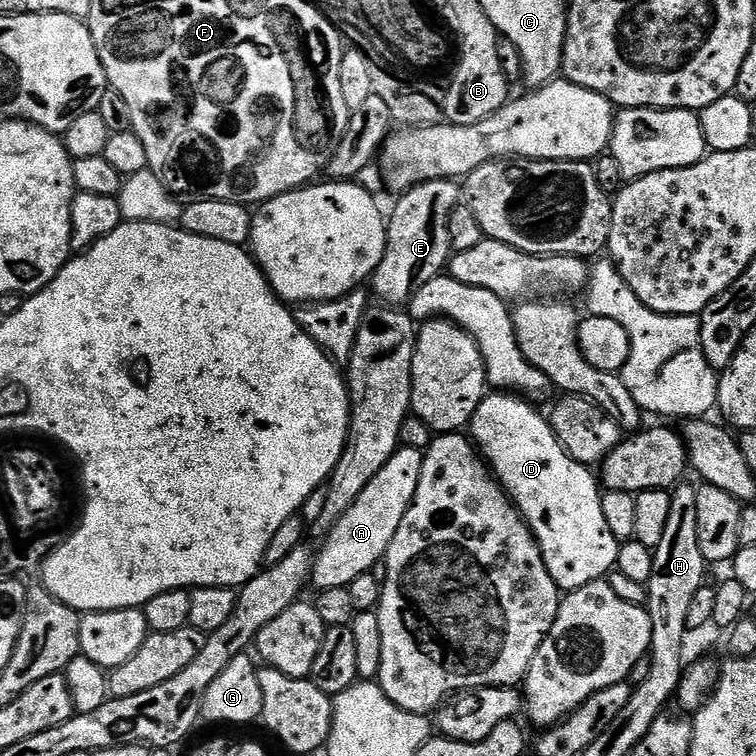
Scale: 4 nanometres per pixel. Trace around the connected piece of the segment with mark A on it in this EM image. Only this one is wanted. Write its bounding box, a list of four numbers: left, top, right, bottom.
[310,446,424,589]

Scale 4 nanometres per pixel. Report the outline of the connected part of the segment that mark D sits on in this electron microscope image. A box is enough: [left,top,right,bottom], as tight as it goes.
[470,394,621,594]

